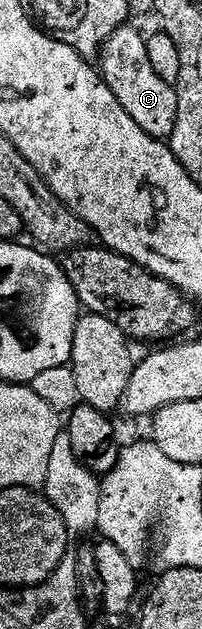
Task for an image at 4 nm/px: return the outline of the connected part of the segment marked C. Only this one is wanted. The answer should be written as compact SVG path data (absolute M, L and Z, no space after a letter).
M133 25L116 29L112 37L106 42L100 56L100 74L102 80L112 89L116 101L124 105L124 113L144 129L144 133L153 139L169 140L172 129L176 129L178 116L178 92L176 87L168 84L152 69L148 59L147 36L141 35Z

